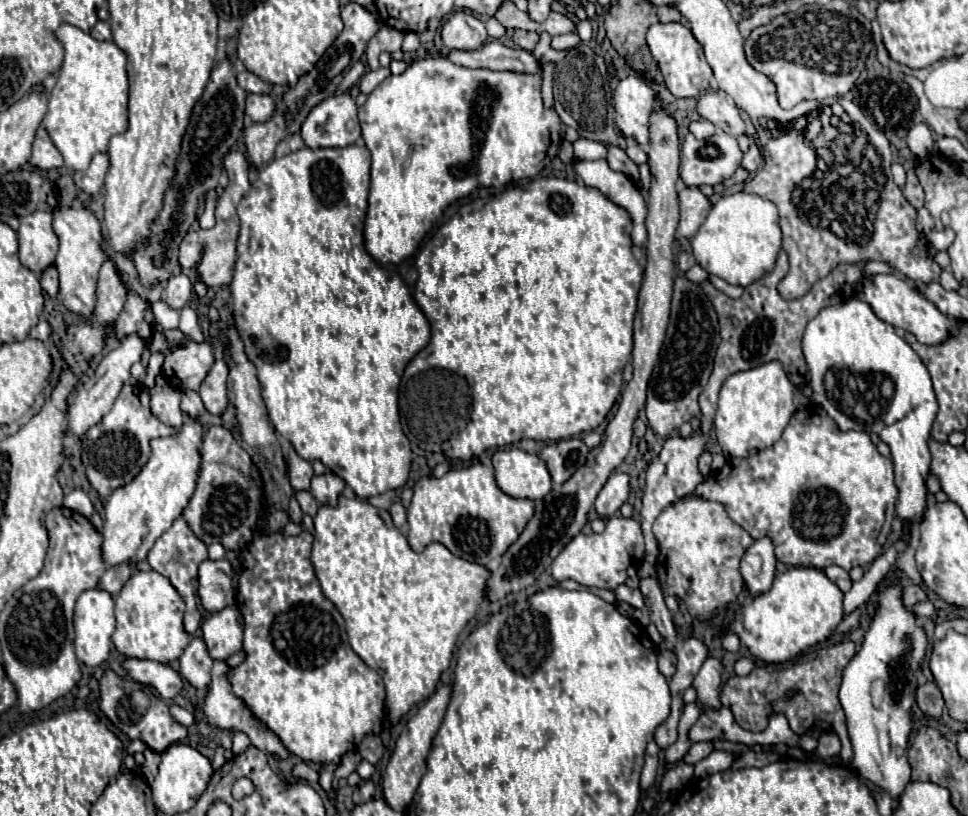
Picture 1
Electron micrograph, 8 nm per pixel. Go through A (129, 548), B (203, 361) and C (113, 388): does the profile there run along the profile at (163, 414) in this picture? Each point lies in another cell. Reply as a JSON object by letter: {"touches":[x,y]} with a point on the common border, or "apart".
{"A":{"touches":[182,421]},"B":{"touches":[174,387]},"C":"apart"}

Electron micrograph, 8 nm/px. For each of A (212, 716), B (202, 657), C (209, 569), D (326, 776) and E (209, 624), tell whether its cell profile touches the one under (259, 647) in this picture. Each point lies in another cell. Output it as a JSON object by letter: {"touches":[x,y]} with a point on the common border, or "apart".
{"A":{"touches":[254,715]},"B":"apart","C":{"touches":[236,589]},"D":{"touches":[328,762]},"E":{"touches":[242,624]}}

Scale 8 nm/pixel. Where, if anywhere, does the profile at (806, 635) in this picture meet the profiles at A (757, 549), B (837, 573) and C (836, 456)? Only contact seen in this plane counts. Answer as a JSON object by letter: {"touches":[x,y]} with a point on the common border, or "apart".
{"A":{"touches":[769,588]},"B":{"touches":[833,582]},"C":{"touches":[805,566]}}

